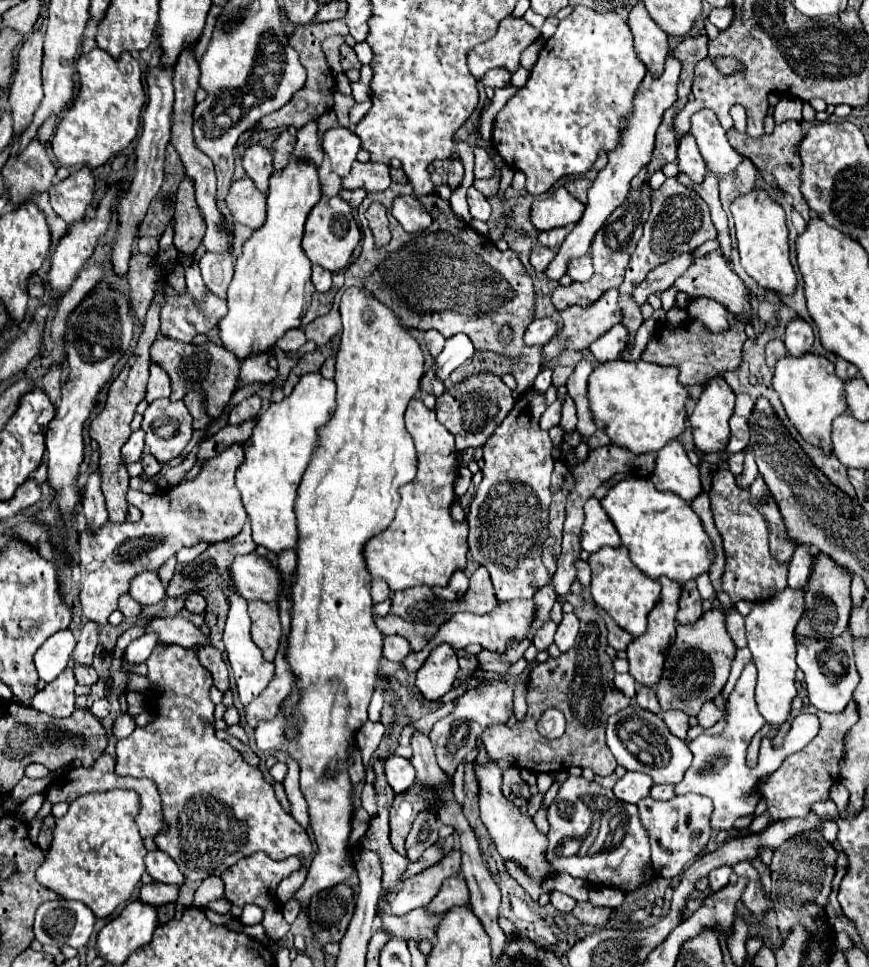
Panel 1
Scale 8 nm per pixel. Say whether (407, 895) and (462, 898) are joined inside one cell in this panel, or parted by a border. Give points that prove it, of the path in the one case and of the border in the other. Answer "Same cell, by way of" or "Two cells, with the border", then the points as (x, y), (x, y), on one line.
Two cells, with the border (425, 908), (436, 897), (444, 880), (461, 871)

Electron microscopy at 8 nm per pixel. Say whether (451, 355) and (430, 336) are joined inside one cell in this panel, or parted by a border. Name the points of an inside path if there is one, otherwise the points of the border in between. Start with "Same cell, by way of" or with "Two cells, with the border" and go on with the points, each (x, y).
Two cells, with the border (434, 358), (436, 358), (436, 356), (438, 356), (438, 354), (440, 354), (440, 352), (444, 349), (445, 339)

